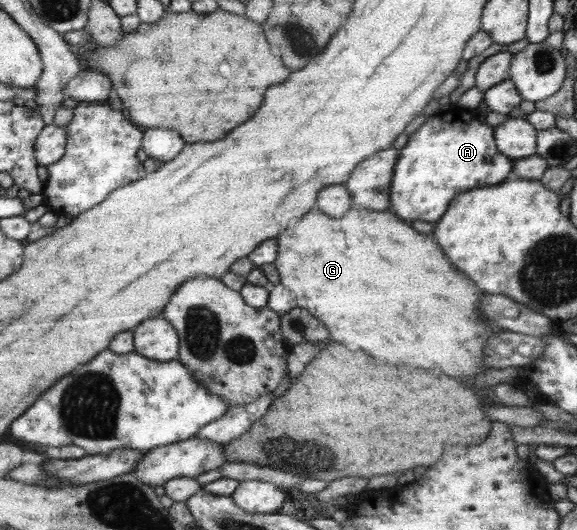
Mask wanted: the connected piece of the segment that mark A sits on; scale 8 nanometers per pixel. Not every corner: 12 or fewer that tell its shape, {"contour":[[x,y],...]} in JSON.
{"contour":[[430,116],[399,150],[391,212],[435,224],[513,177],[495,130]]}

